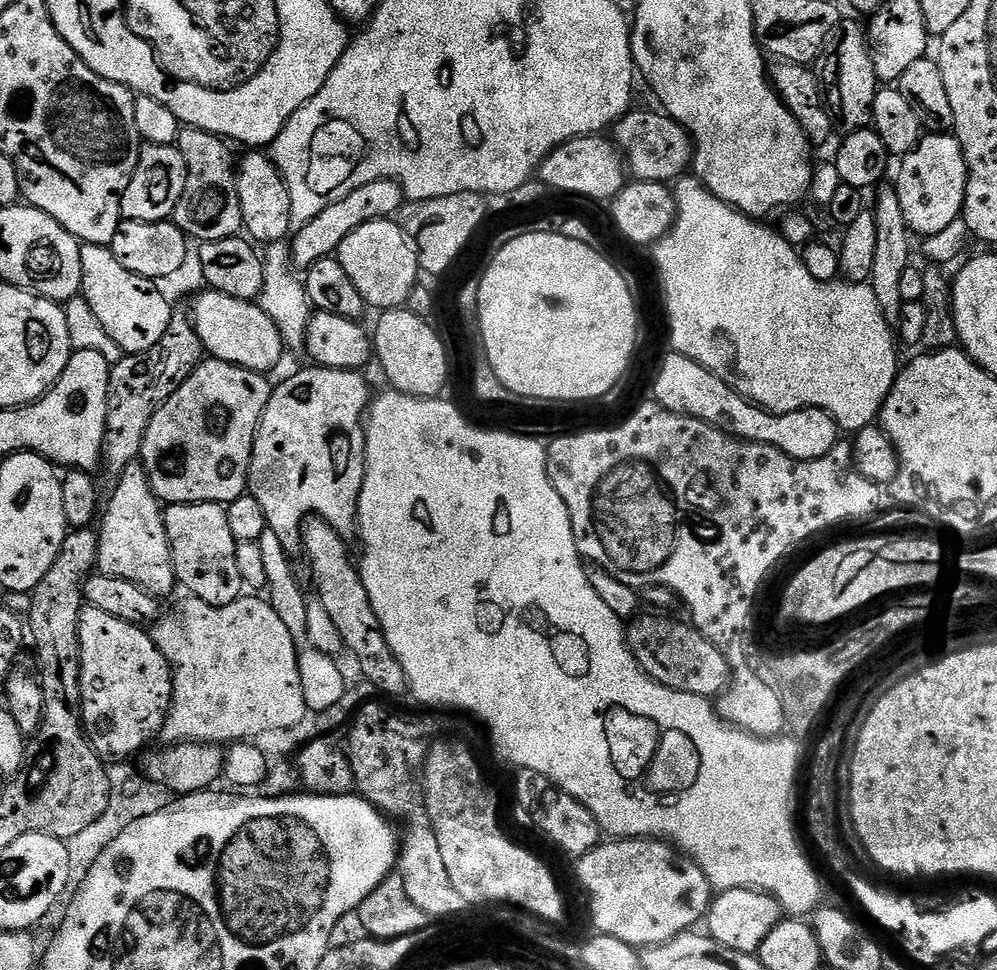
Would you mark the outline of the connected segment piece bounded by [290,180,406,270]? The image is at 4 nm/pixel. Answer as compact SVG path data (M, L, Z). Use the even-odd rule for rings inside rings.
M396 180L366 182L366 186L358 186L358 190L346 194L346 198L334 202L334 206L326 206L326 210L322 210L318 218L310 218L310 222L295 229L291 237L292 249L290 248L293 265L297 269L307 270L314 266L314 262L335 257L342 242L346 242L346 238L354 234L358 226L366 226L366 222L395 217L405 203L404 188Z

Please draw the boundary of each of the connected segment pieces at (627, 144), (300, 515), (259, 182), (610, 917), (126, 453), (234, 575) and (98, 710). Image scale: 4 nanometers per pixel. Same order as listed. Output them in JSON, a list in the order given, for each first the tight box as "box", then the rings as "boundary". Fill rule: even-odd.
[{"box":[610,110,694,185],"boundary":[[[629,110],[615,121],[610,128],[610,136],[620,149],[629,173],[637,181],[671,185],[681,179],[684,172],[694,164],[694,141],[687,130],[677,120],[671,120],[663,111],[636,112]]]},{"box":[247,366,370,550],"boundary":[[[307,366],[301,372],[293,374],[289,380],[278,383],[272,389],[272,397],[266,406],[266,410],[260,419],[260,429],[256,432],[254,446],[252,447],[252,461],[248,467],[247,491],[254,498],[258,498],[262,510],[266,513],[268,531],[278,534],[282,546],[289,550],[297,547],[300,538],[300,525],[308,516],[320,516],[340,535],[348,538],[353,535],[356,527],[356,511],[358,510],[358,498],[362,494],[362,482],[364,481],[364,428],[362,425],[366,420],[366,413],[370,407],[370,395],[368,396],[368,384],[363,380],[359,371],[347,372],[346,370],[334,370],[333,368],[322,368],[319,366]]]},{"box":[236,150,294,246],"boundary":[[[252,150],[247,154],[249,156],[244,156],[241,160],[239,157],[236,174],[238,198],[244,219],[243,231],[257,245],[272,246],[280,242],[284,235],[287,237],[294,228],[292,211],[290,210],[290,190],[286,186],[284,175],[276,169],[276,164],[272,161],[271,155],[260,150]]]},{"box":[576,838,714,950],"boundary":[[[616,838],[601,843],[593,852],[579,857],[576,872],[592,907],[592,924],[602,936],[613,936],[637,950],[651,948],[674,938],[680,932],[695,929],[705,919],[714,899],[714,889],[696,863],[671,843],[659,838]]]},{"box":[102,310,205,478],"boundary":[[[176,310],[157,346],[152,346],[148,351],[129,353],[109,369],[106,406],[108,429],[104,431],[102,464],[105,469],[108,467],[112,478],[120,477],[126,466],[140,460],[146,430],[154,414],[205,359],[202,338],[198,338],[191,315],[187,311]]]},{"box":[164,504,245,607],"boundary":[[[169,504],[164,508],[164,525],[168,545],[172,551],[172,565],[176,582],[189,596],[197,596],[212,607],[229,606],[245,591],[242,574],[238,571],[236,539],[230,534],[230,522],[226,519],[227,507],[222,504]]]},{"box":[80,607,171,762],"boundary":[[[84,607],[80,611],[80,718],[96,753],[108,762],[124,760],[127,756],[139,757],[163,730],[171,700],[171,667],[151,635],[141,625],[114,618],[106,610]]]}]

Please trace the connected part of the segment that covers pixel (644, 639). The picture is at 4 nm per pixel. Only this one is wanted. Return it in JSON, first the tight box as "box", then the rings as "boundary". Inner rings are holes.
{"box":[627,614,732,697],"boundary":[[[668,614],[637,615],[627,625],[628,645],[642,670],[662,686],[686,694],[719,697],[732,683],[732,671],[718,646],[691,623],[671,620]]]}

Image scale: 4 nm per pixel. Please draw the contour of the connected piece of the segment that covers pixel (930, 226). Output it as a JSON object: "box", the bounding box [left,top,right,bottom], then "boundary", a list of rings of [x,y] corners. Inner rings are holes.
{"box":[894,135,968,237],"boundary":[[[925,135],[914,151],[903,157],[899,164],[900,173],[896,176],[894,187],[902,202],[902,214],[906,214],[908,227],[917,237],[938,234],[950,222],[961,219],[968,185],[968,162],[955,135]]]}

